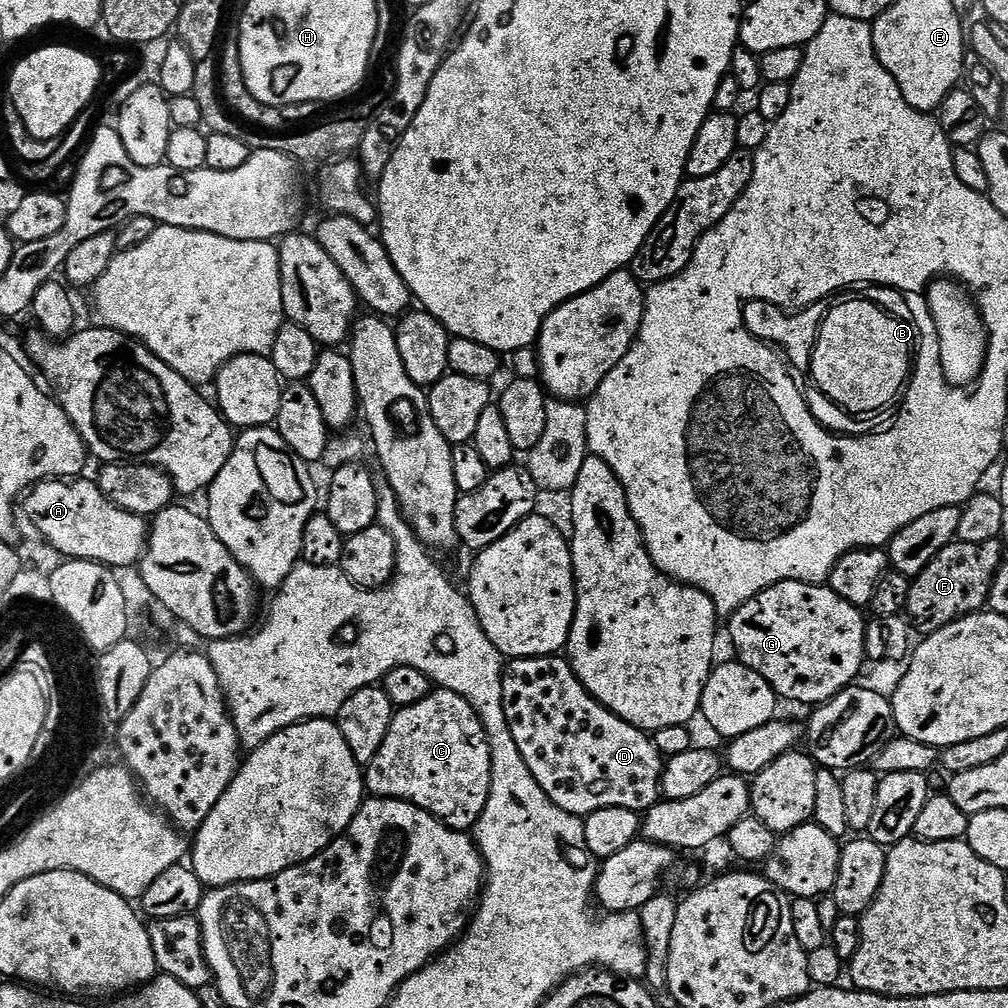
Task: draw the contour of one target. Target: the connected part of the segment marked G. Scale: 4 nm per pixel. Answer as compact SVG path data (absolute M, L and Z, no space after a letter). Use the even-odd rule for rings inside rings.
M797 580L778 582L762 590L746 602L727 621L732 644L736 647L735 659L750 670L762 674L770 682L781 701L793 700L796 704L819 706L832 700L853 683L852 680L866 664L865 613L850 602L838 598L834 590L824 584L803 584Z

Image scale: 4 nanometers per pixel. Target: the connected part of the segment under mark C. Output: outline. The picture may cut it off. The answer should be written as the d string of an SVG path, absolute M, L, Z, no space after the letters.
M436 688L429 692L422 702L414 702L414 706L399 709L395 718L390 722L390 731L386 734L386 742L382 742L382 750L378 750L378 754L374 754L374 762L366 765L366 788L373 797L385 800L406 800L414 806L426 809L435 820L441 820L446 827L453 828L456 832L468 832L475 829L476 825L480 823L480 816L483 814L488 801L491 785L492 759L490 758L490 746L488 745L486 730L482 726L478 714L470 706L470 702L466 702L466 698L462 698L445 688Z

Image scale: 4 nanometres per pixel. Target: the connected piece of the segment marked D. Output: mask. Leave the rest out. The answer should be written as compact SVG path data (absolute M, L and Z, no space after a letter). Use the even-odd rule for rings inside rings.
M563 655L521 656L509 659L504 666L502 706L506 710L506 722L510 722L510 734L514 734L514 743L518 745L518 750L522 754L524 761L526 761L530 774L534 774L534 782L538 782L538 786L542 786L542 790L546 790L546 798L550 798L550 802L554 802L554 806L566 810L571 816L583 818L594 814L594 810L606 810L610 806L622 806L622 810L634 810L643 814L660 803L662 799L660 779L664 773L666 760L656 749L655 739L649 733L643 732L642 729L630 726L630 722L618 718L618 714L614 714L609 708L604 708L598 703L588 693L586 686L582 686L580 679L573 674L571 664L568 663Z

